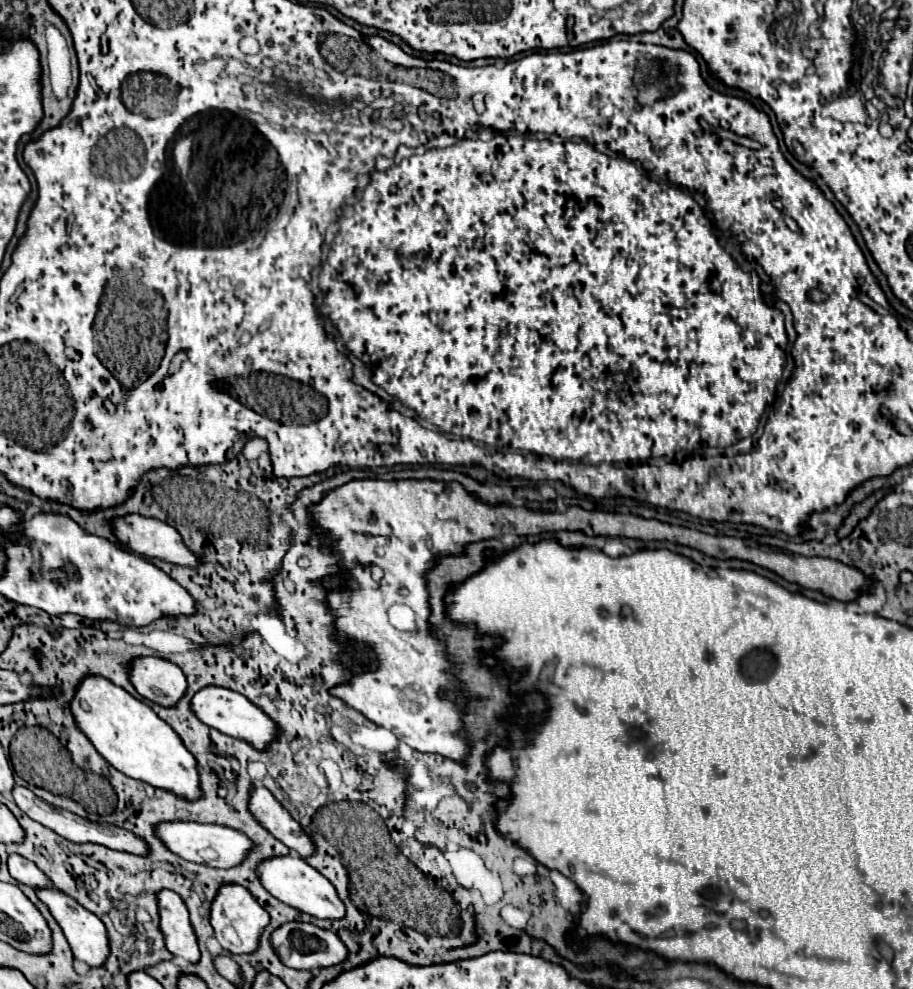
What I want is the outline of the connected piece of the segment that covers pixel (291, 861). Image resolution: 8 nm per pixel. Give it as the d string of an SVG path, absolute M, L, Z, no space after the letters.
M270 856L270 858L260 860L260 864L256 866L256 874L258 874L262 886L274 898L278 898L280 902L284 902L300 912L306 912L316 918L330 918L330 920L344 918L344 904L340 902L334 886L318 870L314 870L310 864L306 864L306 860L294 858L294 856Z

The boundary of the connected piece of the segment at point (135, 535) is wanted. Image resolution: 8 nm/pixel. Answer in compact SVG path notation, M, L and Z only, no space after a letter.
M126 514L126 516L120 516L120 518L112 518L110 526L112 526L112 532L118 538L120 546L126 546L140 556L160 558L160 560L166 560L166 562L172 562L172 564L182 564L182 566L194 566L196 564L194 554L188 552L180 534L172 526L168 526L168 524L164 524L156 518L146 518L146 516L140 516L140 514Z

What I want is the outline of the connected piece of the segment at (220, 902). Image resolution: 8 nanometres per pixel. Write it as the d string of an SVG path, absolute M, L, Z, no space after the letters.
M224 882L218 888L216 898L210 906L210 924L214 928L214 936L220 942L220 946L232 954L248 954L254 952L258 946L258 938L262 928L268 924L268 912L260 908L260 904L252 898L252 894L234 882Z

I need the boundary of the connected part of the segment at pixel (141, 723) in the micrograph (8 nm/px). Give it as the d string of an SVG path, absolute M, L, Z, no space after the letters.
M88 674L76 686L74 698L70 700L70 712L78 730L94 744L96 752L122 774L156 788L172 790L182 798L200 796L196 760L184 748L178 734L160 720L150 706L136 700L124 688L102 676Z

